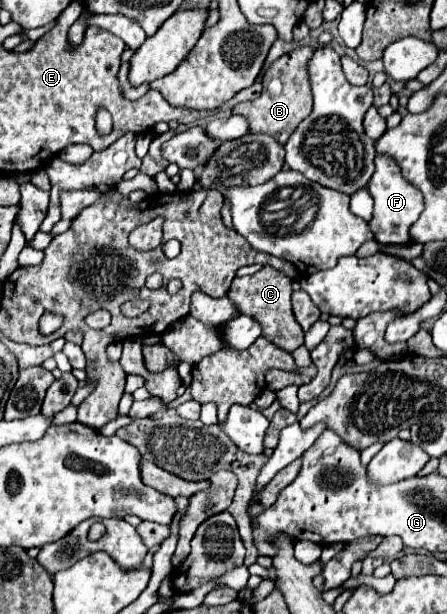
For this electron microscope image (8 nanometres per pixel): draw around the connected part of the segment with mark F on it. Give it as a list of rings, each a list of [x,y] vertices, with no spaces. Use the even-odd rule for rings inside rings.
[[[389,155],[375,157],[375,173],[369,181],[369,193],[375,201],[373,219],[369,221],[369,229],[373,231],[375,239],[383,245],[407,245],[411,243],[409,227],[417,221],[423,211],[423,195],[417,187],[413,187],[401,173],[401,167]]]

